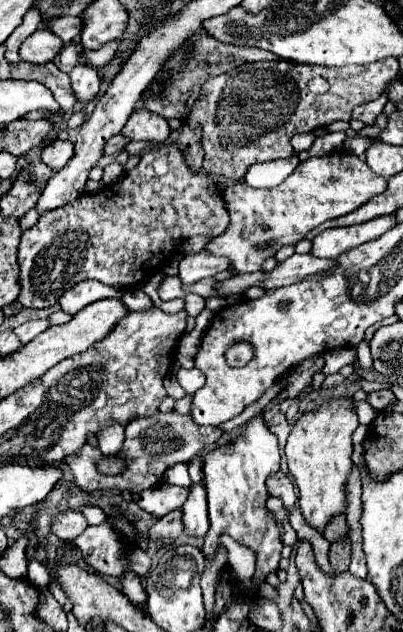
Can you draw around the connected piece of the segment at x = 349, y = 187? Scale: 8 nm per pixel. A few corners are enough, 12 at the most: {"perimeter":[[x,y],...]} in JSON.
{"perimeter":[[343,151],[273,189],[223,189],[229,227],[205,249],[235,273],[355,211],[387,179]]}

